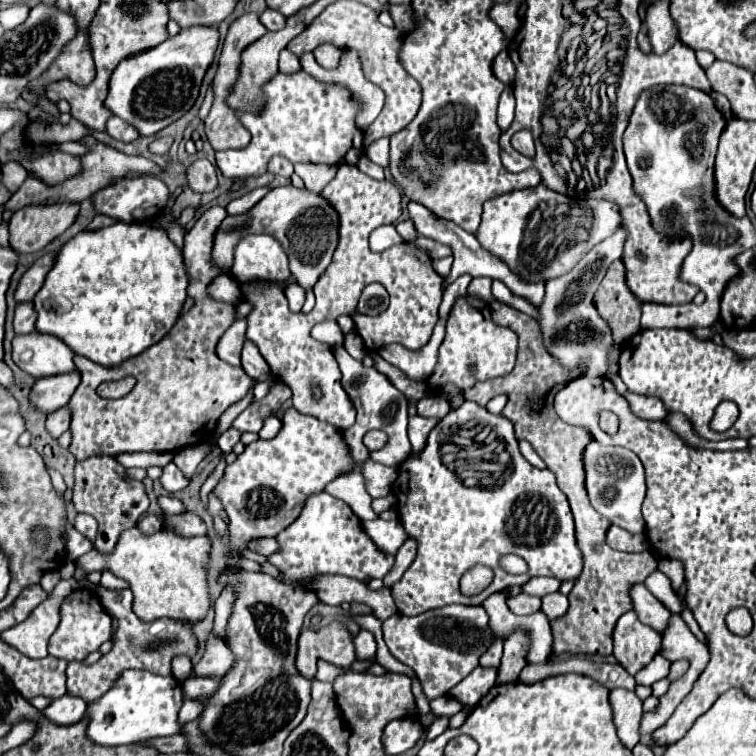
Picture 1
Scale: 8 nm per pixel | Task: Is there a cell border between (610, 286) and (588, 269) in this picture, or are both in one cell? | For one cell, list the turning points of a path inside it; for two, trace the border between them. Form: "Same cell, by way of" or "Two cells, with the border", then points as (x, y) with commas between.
Two cells, with the border (620, 346), (615, 342), (610, 322), (595, 307), (594, 296), (611, 263), (616, 260), (622, 260)

